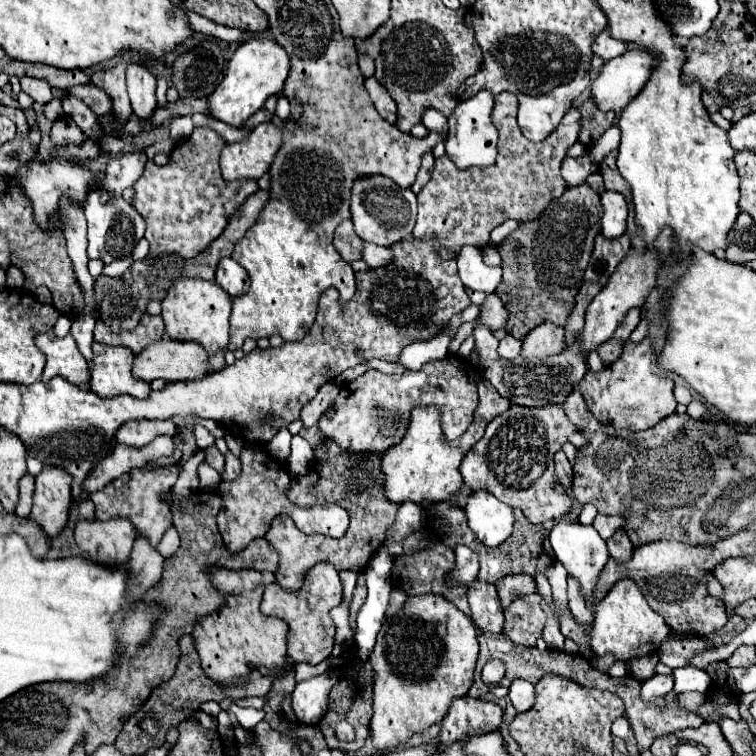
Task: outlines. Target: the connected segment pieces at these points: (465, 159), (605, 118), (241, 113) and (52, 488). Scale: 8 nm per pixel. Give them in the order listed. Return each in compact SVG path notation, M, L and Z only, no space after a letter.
M480 91L474 97L460 101L456 111L450 115L450 133L446 139L446 157L458 167L466 169L472 165L486 167L496 161L496 141L498 141L498 131L490 121L490 111L492 111L494 99L488 91Z
M590 99L584 101L578 107L578 111L582 115L582 127L580 127L578 141L584 147L592 147L596 143L596 139L602 137L604 131L614 125L614 113L602 113L602 111L598 111L598 107L594 107L594 103Z
M254 37L242 43L228 63L228 73L210 99L210 115L218 121L224 121L232 127L240 127L248 117L262 109L264 101L270 95L282 91L284 81L290 73L290 57L282 45L268 37Z
M58 467L44 469L36 477L34 491L34 507L30 511L30 519L42 527L48 539L60 535L68 521L70 509L70 483L72 477Z

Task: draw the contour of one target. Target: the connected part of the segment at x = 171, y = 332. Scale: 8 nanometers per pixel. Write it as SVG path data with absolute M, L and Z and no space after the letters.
M178 279L170 287L168 295L162 301L162 319L166 335L174 341L198 341L206 353L214 355L220 349L228 347L228 319L232 311L230 297L216 283L204 279Z

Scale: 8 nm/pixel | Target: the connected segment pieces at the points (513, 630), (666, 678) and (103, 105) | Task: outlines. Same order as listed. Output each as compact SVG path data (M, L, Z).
M530 593L514 599L504 611L506 623L503 633L515 644L534 647L538 638L542 637L547 615L540 607L540 595Z
M654 675L648 681L642 683L642 699L644 701L652 701L652 699L660 699L666 693L672 691L674 685L674 677L672 675Z
M86 83L82 87L70 87L70 89L64 91L64 95L84 101L92 109L92 113L96 113L96 115L106 115L112 109L110 97L102 89L94 87L92 83Z

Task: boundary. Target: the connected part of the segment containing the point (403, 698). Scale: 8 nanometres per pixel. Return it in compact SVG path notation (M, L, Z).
M420 595L420 597L408 597L404 607L402 607L402 613L398 615L398 619L392 619L388 621L388 627L382 627L376 635L376 645L368 657L372 669L374 669L374 715L372 715L372 721L370 721L370 731L372 731L372 743L378 751L384 751L384 749L392 749L400 743L404 743L408 737L416 735L416 733L422 733L424 729L432 727L436 721L442 721L452 699L456 697L464 697L472 685L472 675L474 675L474 665L476 665L476 659L478 659L478 637L476 637L476 631L474 631L474 625L470 623L470 617L464 615L460 609L456 609L448 599L442 599L442 595Z

